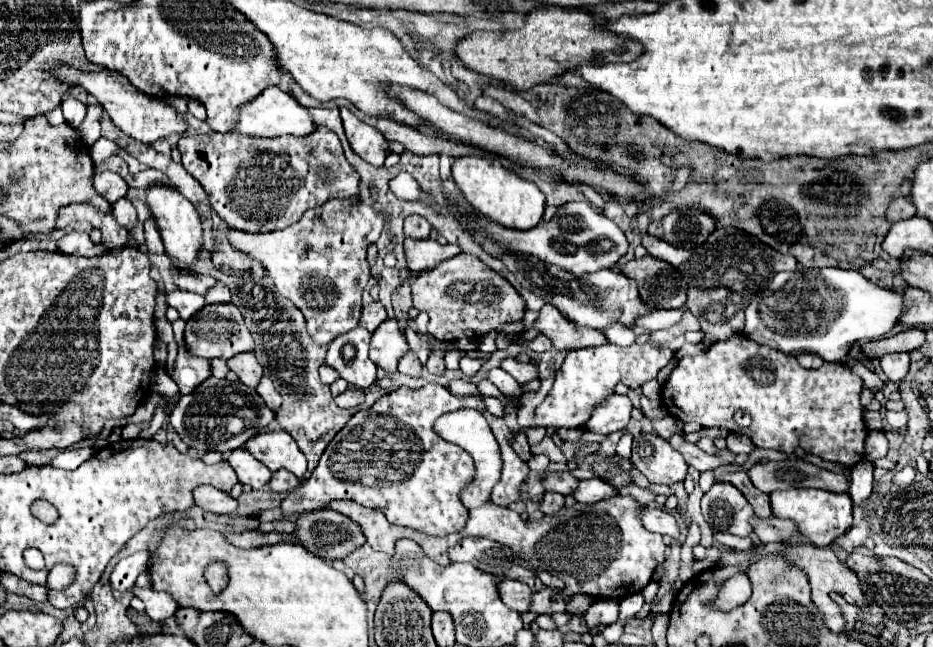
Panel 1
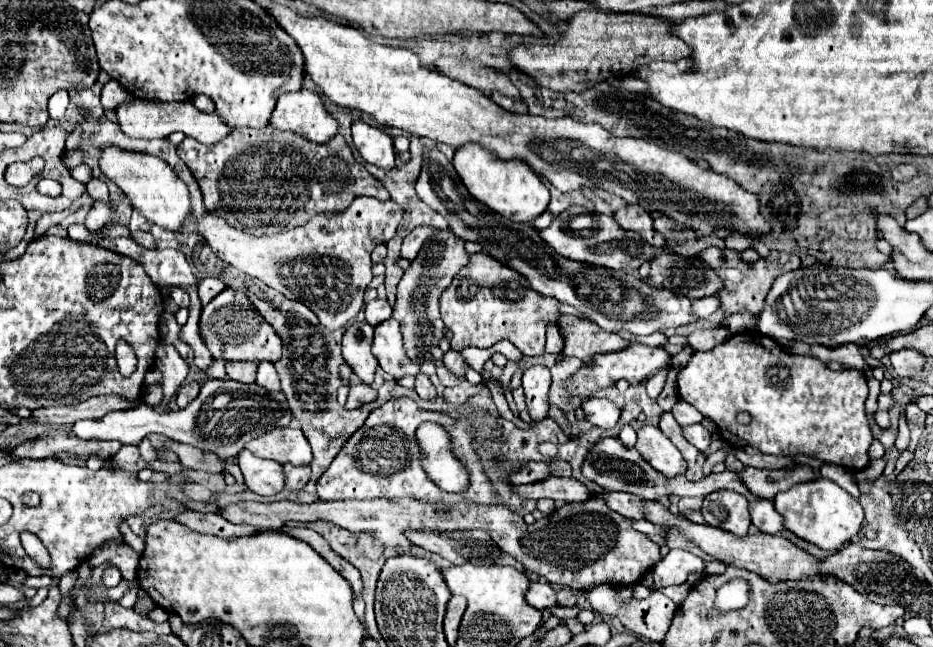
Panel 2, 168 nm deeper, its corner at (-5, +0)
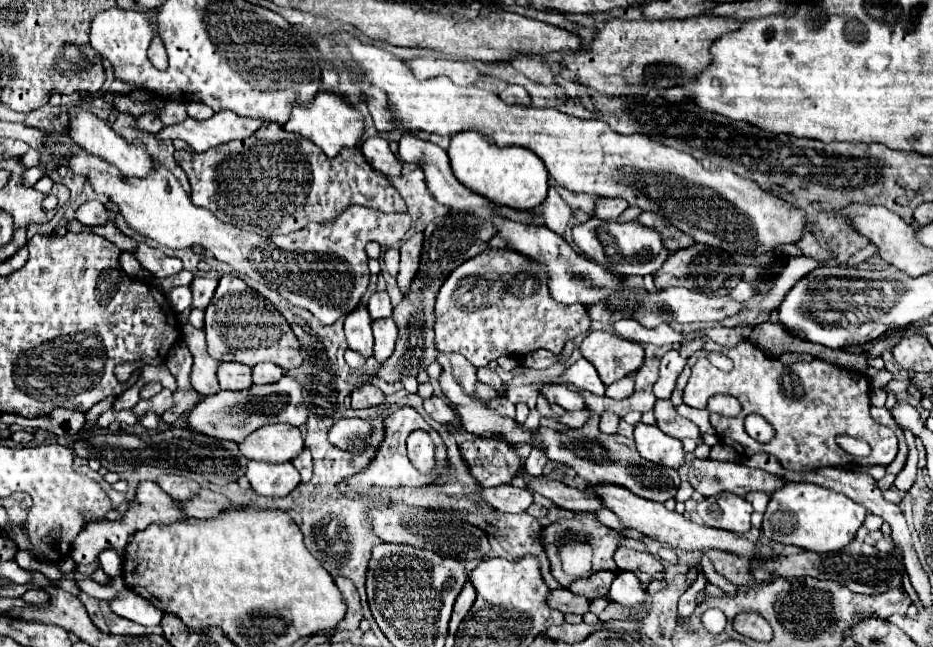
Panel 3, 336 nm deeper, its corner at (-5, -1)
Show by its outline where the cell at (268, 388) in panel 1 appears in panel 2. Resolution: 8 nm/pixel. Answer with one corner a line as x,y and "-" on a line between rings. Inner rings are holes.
259,362
257,364
257,384
267,390
281,390
279,376
275,372
275,366
271,362

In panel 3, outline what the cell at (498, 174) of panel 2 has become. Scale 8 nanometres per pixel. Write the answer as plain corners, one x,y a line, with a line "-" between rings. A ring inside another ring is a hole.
471,131
457,133
451,139
447,153
457,181
495,205
505,205
517,211
533,211
547,197
549,173
543,161
539,161
539,157
535,157
529,149
519,149
515,145
499,149
489,137

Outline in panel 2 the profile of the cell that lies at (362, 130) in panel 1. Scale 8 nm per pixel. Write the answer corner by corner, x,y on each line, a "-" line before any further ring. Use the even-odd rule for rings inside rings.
363,120
353,122
353,144
367,162
371,162
379,168
395,166
393,140
381,128
371,126

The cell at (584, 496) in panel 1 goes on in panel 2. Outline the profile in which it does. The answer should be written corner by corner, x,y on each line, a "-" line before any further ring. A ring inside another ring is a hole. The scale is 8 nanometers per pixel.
547,478
539,484
527,484
527,486
513,486
513,492
521,498
541,500
561,500
561,502
583,502
589,498
589,488
581,484
575,478

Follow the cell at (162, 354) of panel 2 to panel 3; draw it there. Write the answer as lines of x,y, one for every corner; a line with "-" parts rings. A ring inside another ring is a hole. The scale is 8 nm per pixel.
163,389
161,393
157,393
151,399
139,399
139,403
131,411
135,413
137,419
141,419
147,411
153,411
153,413
157,413
161,417
171,405
173,405
173,393
169,389

